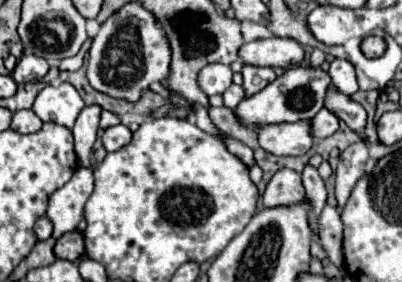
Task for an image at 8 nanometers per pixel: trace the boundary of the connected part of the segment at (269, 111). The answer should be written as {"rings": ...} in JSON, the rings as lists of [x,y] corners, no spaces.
{"rings":[[[297,66],[291,70],[285,70],[283,76],[267,84],[263,90],[255,92],[253,96],[243,98],[235,108],[233,114],[241,126],[255,128],[255,126],[267,126],[267,124],[293,124],[299,120],[313,118],[323,108],[323,98],[327,88],[331,86],[331,78],[325,70],[313,68],[313,66]]]}

